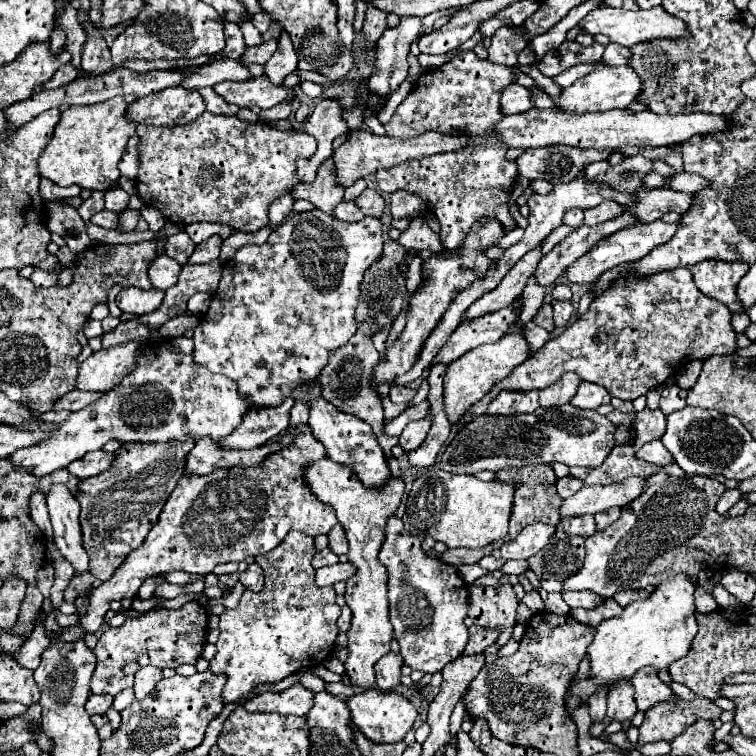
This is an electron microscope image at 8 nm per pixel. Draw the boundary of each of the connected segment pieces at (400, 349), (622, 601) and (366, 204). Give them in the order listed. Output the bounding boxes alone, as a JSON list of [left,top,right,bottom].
[[374,218,504,388],[614,588,654,606],[354,188,384,218]]

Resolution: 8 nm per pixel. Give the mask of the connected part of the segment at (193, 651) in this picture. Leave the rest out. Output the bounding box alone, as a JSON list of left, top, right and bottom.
[90,602,208,696]

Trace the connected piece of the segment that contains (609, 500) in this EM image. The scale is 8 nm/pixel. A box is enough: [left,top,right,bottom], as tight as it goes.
[562,478,648,516]

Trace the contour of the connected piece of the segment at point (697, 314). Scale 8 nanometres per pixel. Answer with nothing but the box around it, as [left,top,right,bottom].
[458,268,738,426]

